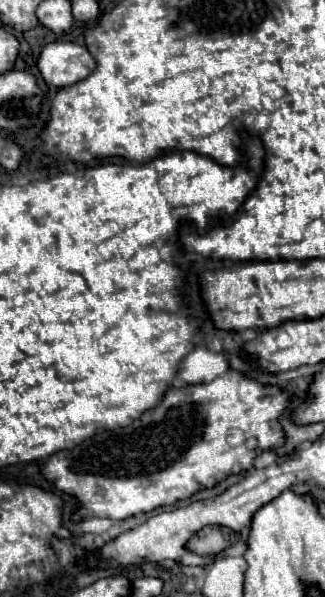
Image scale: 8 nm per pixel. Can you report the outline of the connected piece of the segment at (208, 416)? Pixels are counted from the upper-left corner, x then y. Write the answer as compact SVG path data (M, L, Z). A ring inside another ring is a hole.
M228 369L224 375L216 377L210 383L168 389L162 403L154 409L148 409L134 423L102 431L86 439L74 449L74 459L72 449L54 453L46 461L42 473L58 491L70 493L80 499L82 507L72 517L74 521L84 517L128 519L138 513L154 511L156 507L174 505L176 501L190 499L200 489L216 487L216 483L224 481L232 473L236 475L240 471L254 469L256 455L278 449L286 443L286 433L280 425L280 415L288 409L290 401L290 391L276 385L264 385L250 375L244 375L236 369Z

